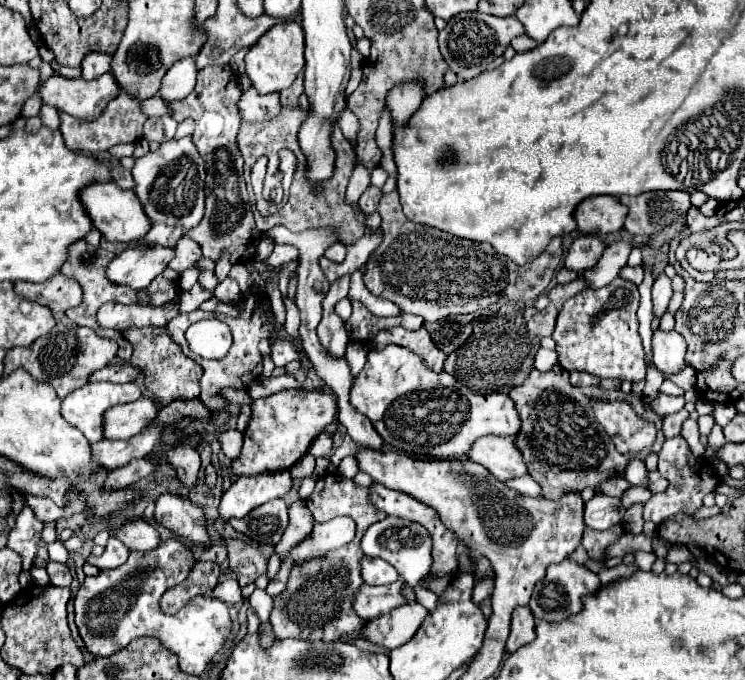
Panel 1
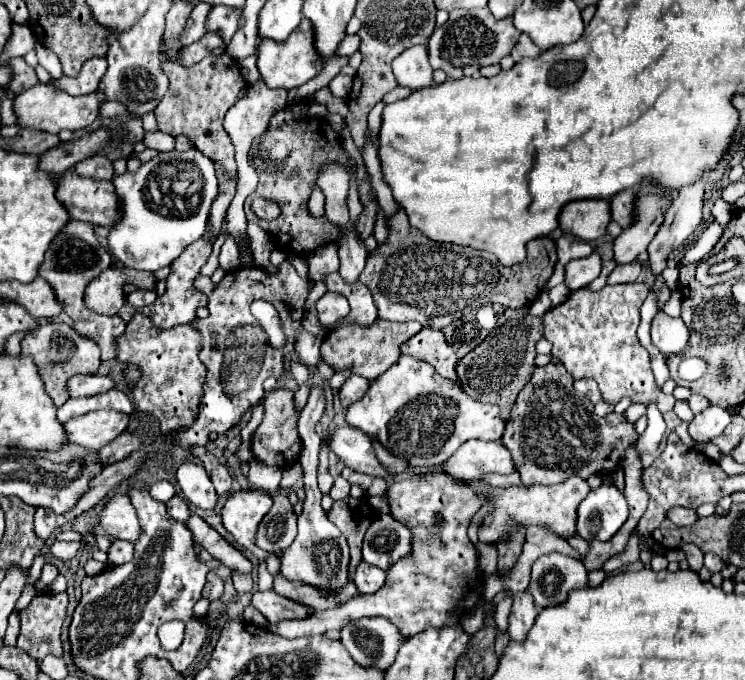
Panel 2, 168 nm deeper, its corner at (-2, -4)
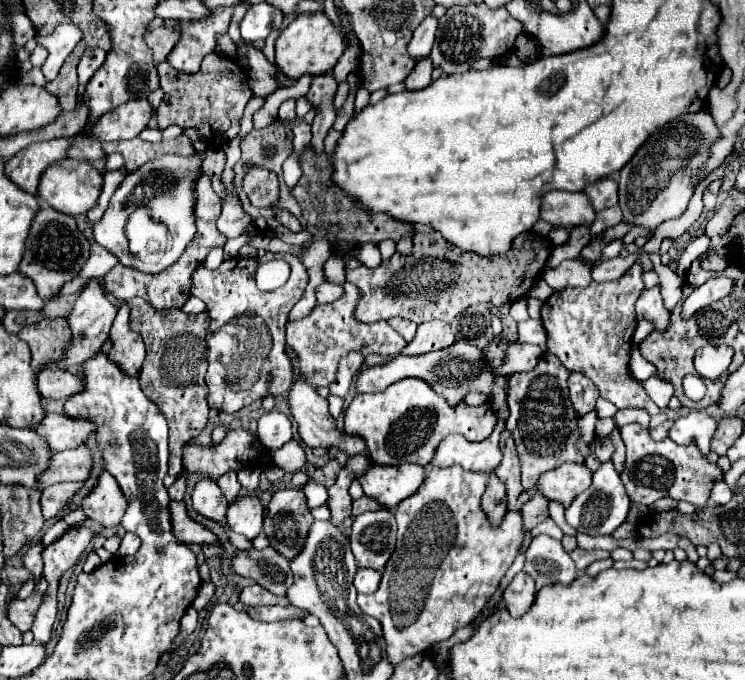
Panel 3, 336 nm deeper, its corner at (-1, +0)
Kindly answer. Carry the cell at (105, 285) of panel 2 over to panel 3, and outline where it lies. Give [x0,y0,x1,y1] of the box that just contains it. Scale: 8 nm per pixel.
[59,278,117,368]

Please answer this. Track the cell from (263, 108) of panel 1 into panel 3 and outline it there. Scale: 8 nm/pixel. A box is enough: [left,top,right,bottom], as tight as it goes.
[249,46,281,96]

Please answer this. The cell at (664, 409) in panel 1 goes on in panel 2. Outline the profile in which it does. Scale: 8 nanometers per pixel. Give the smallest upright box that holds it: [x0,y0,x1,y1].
[544,282,676,414]

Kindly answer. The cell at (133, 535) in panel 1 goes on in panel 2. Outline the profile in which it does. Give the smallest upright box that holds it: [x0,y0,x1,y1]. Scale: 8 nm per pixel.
[100,494,140,542]

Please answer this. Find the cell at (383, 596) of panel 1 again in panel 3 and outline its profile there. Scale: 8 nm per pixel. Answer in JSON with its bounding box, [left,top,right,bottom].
[233,548,293,596]

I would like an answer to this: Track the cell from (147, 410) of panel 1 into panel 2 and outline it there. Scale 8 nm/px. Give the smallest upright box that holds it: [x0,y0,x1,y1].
[64,410,130,450]

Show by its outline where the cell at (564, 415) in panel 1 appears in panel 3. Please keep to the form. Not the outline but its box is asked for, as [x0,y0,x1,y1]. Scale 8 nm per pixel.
[507,352,583,490]

